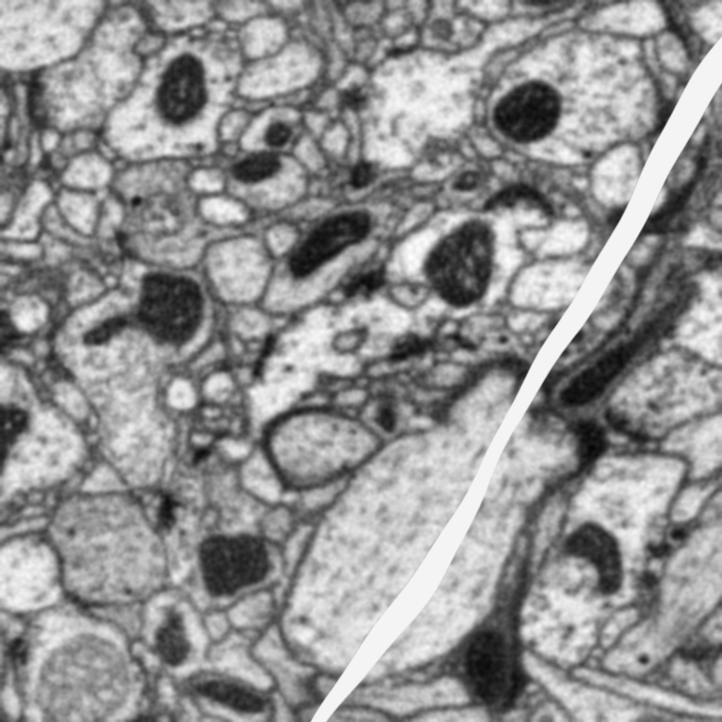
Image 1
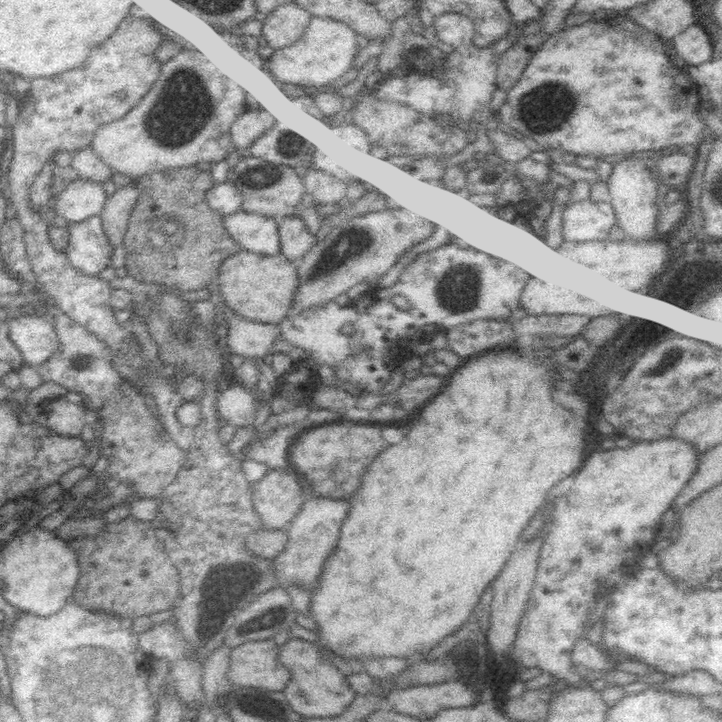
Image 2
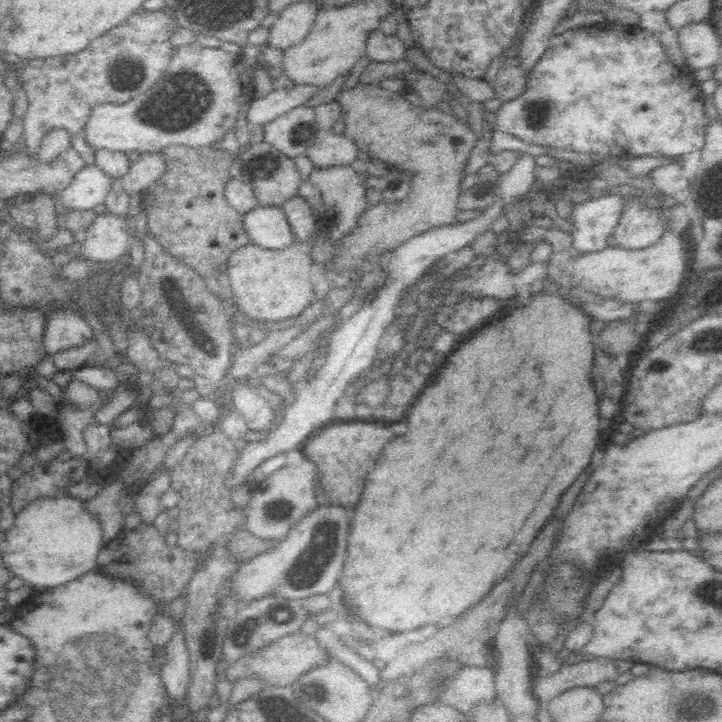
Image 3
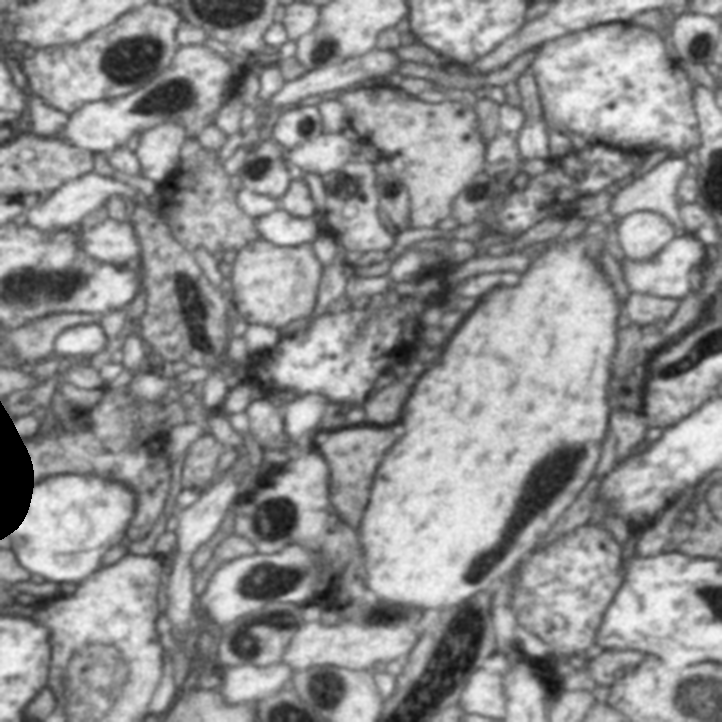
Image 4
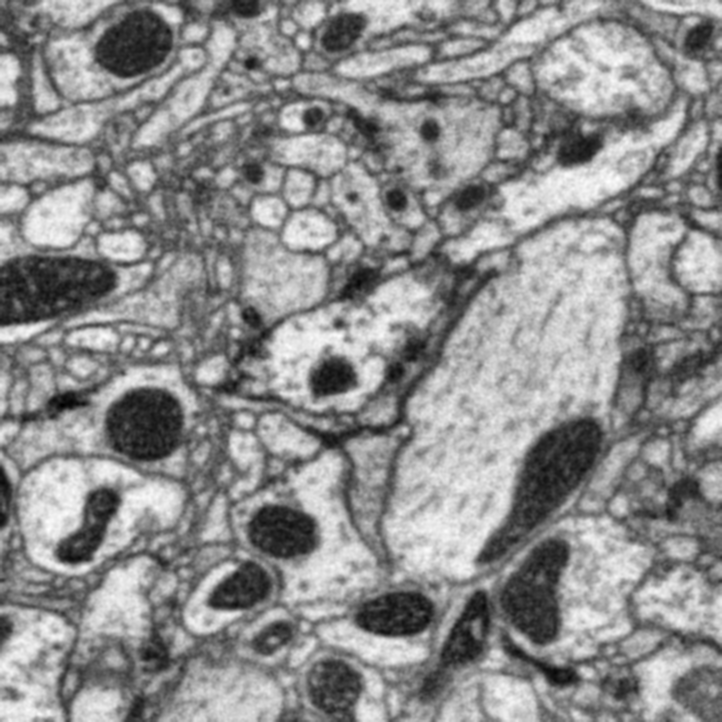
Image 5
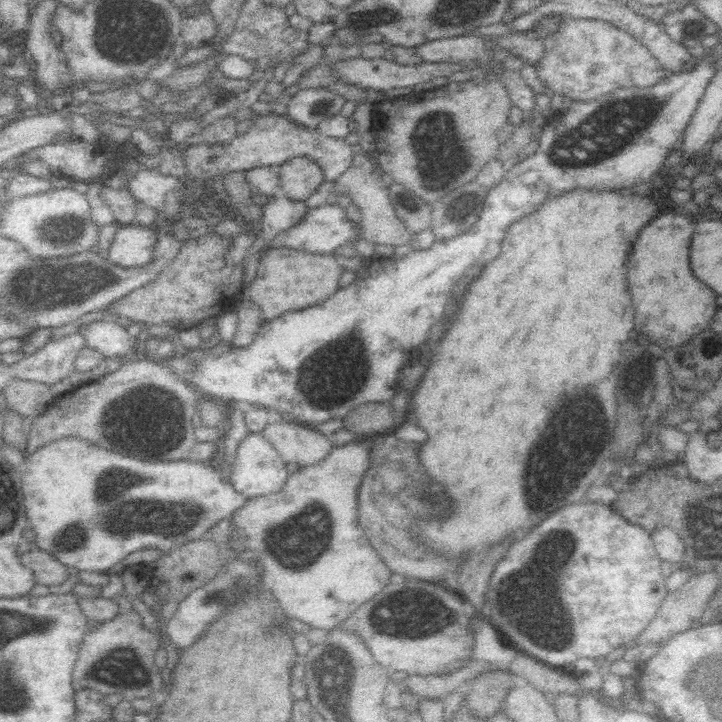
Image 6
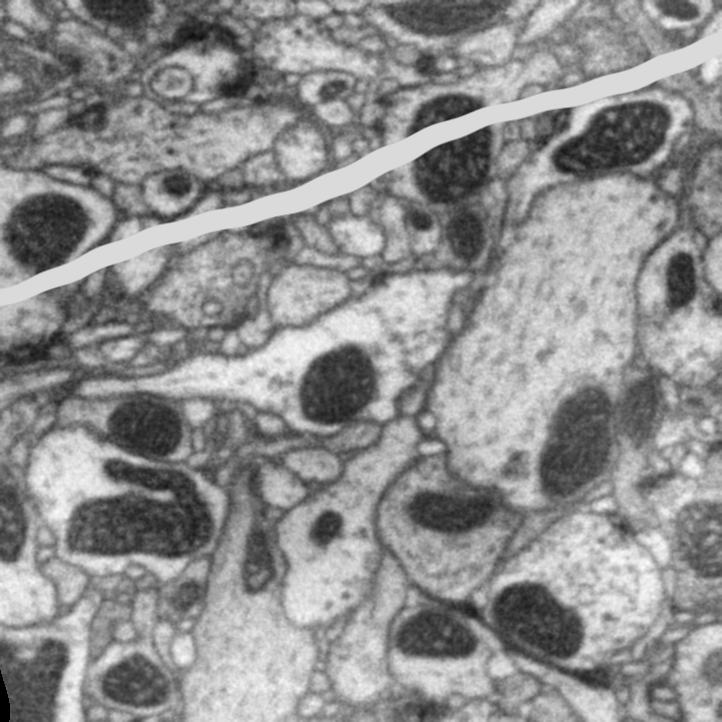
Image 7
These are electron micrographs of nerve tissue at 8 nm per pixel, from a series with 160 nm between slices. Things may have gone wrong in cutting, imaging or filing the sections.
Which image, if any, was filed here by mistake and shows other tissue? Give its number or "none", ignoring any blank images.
none

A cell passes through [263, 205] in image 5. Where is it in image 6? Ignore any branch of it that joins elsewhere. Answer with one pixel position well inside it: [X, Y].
[280, 213]

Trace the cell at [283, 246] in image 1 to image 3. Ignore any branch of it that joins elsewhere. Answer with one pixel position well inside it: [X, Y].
[303, 221]

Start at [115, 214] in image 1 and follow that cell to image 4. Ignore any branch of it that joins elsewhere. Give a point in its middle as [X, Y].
[158, 153]

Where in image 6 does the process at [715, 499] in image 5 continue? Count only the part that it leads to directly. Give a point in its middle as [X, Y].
[707, 463]

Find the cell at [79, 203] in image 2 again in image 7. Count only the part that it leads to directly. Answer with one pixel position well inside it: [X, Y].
[33, 231]

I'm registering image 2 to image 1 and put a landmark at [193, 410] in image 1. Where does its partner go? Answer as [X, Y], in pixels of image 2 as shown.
[201, 430]

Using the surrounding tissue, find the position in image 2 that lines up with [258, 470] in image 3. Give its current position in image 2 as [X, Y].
[254, 477]

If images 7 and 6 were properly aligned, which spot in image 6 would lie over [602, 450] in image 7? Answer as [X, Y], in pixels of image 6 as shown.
[597, 435]

